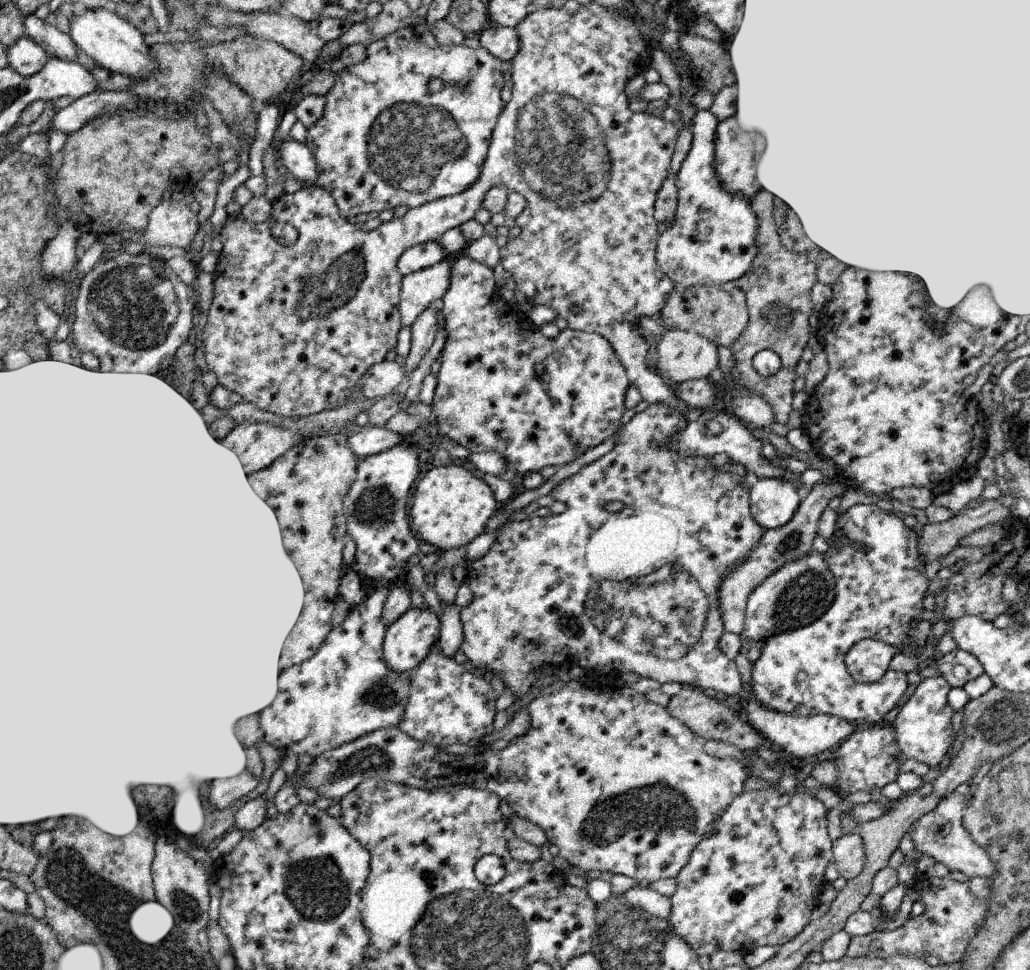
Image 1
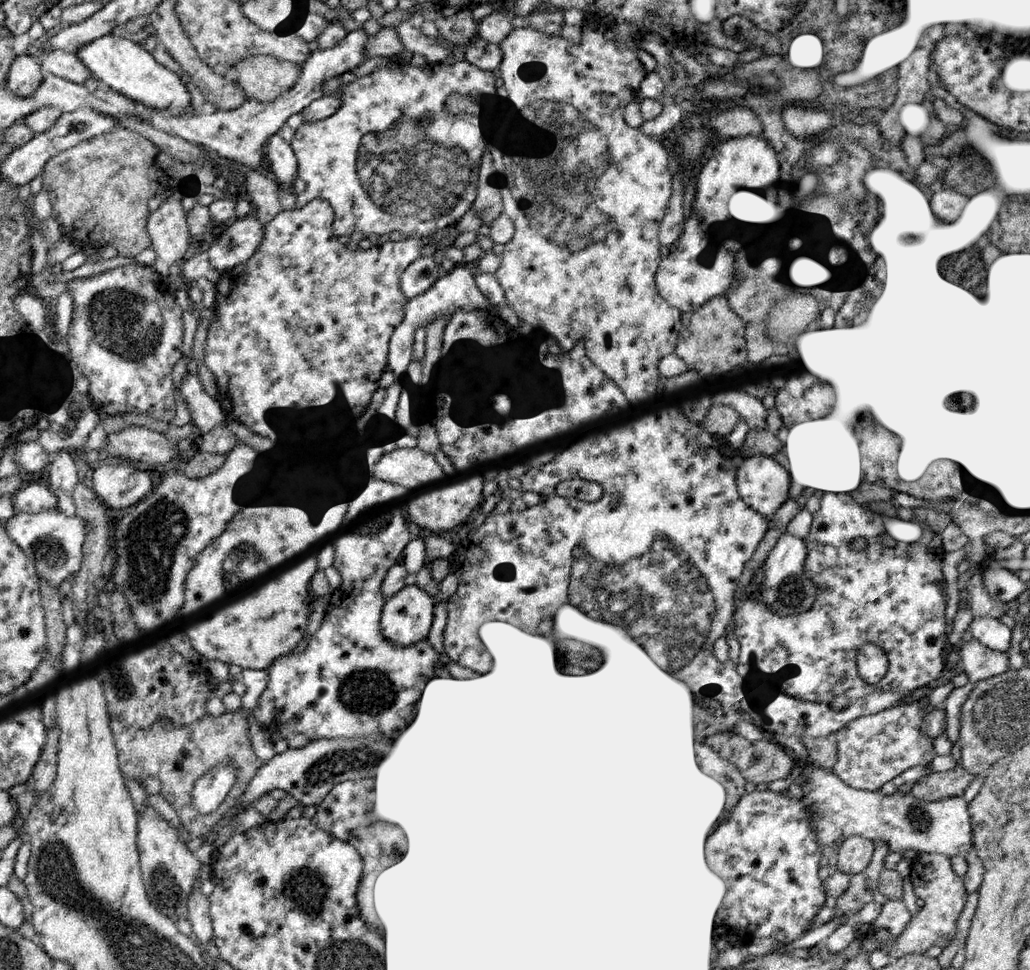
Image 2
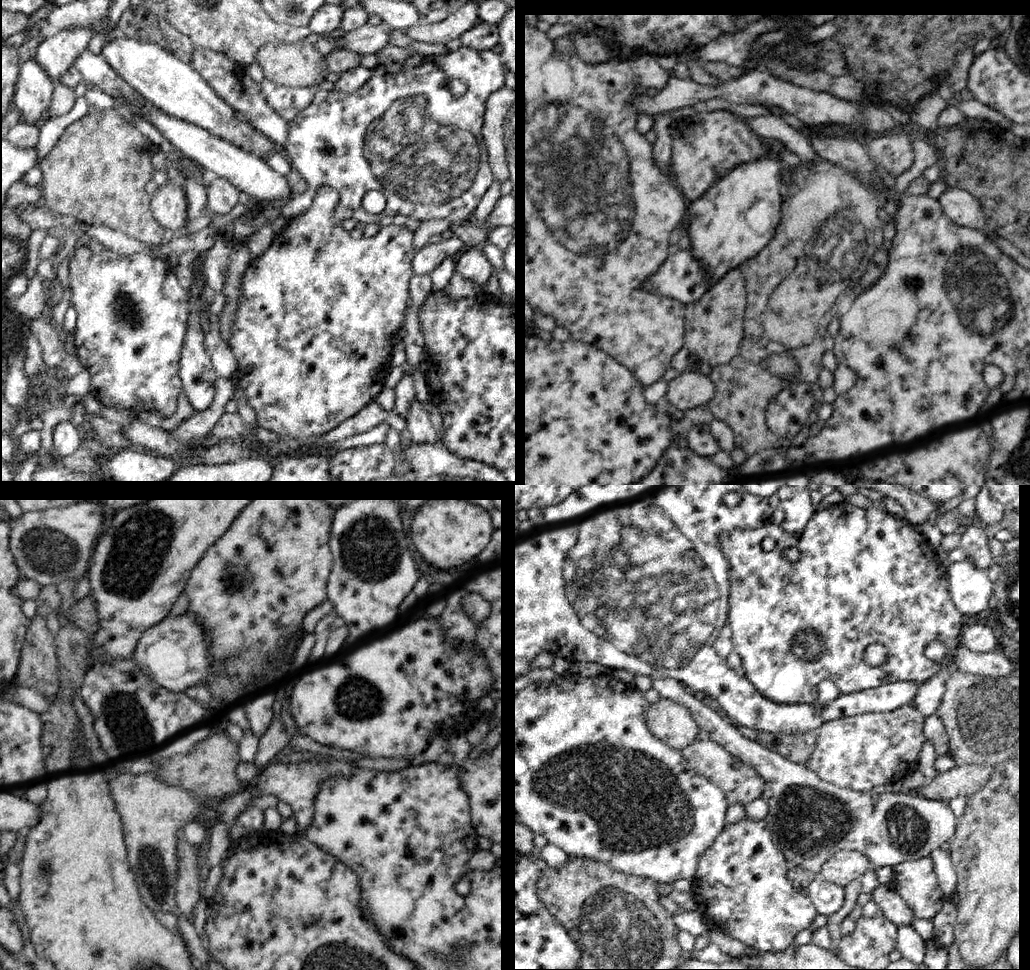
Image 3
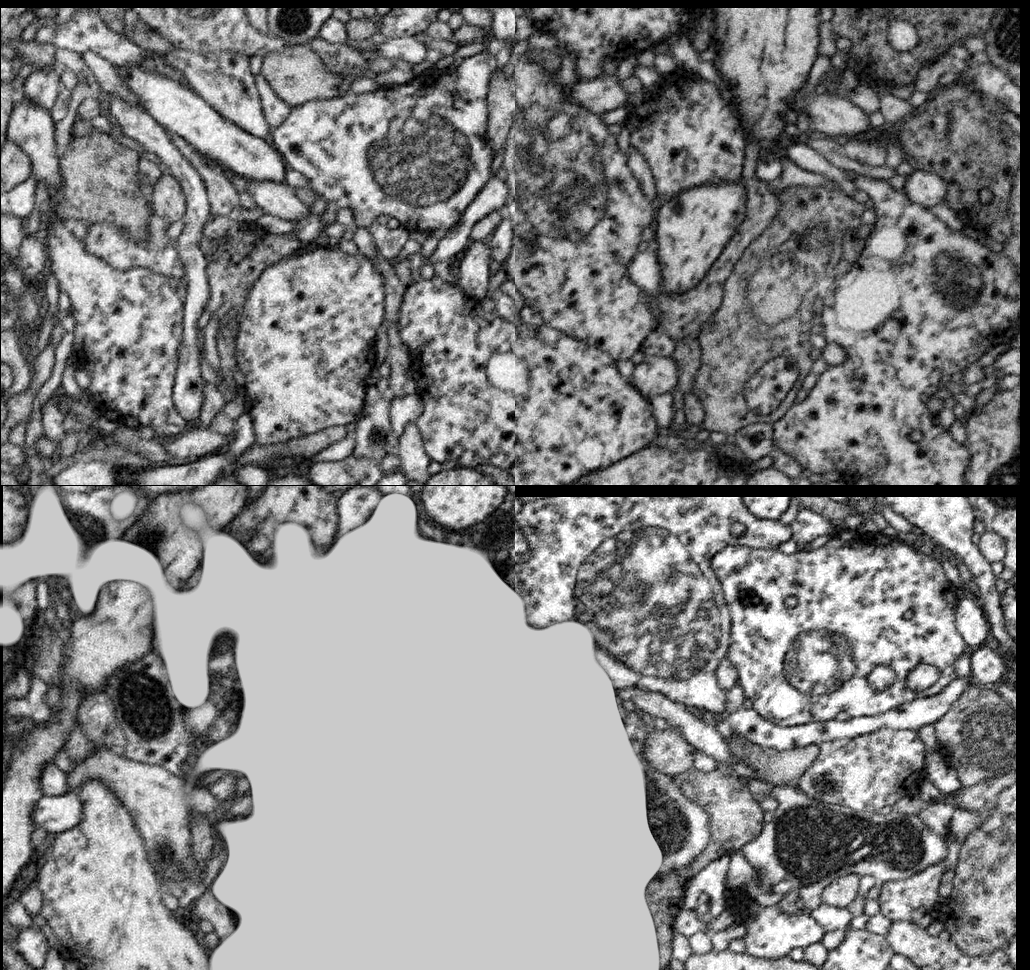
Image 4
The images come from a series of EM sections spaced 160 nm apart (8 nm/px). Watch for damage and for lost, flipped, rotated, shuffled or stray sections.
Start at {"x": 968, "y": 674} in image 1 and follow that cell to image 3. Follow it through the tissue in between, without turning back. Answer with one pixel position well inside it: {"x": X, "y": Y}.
{"x": 995, "y": 664}

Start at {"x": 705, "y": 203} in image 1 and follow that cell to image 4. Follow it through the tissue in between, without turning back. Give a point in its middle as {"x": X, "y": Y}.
{"x": 645, "y": 270}

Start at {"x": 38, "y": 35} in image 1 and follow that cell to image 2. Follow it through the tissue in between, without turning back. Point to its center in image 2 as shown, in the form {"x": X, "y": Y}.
{"x": 63, "y": 64}

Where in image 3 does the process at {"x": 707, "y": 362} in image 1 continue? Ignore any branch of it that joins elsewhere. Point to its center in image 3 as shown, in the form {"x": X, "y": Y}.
{"x": 689, "y": 390}

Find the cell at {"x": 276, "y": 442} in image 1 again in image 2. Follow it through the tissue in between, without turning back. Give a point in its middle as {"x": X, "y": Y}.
{"x": 156, "y": 547}

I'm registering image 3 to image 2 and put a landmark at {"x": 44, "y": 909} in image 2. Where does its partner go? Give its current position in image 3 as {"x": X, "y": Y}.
{"x": 36, "y": 914}

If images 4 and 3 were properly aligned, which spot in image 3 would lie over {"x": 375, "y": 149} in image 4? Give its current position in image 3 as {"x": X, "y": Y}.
{"x": 379, "y": 142}

